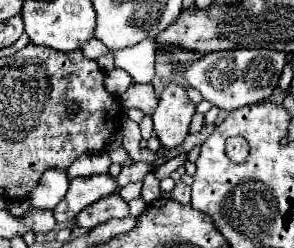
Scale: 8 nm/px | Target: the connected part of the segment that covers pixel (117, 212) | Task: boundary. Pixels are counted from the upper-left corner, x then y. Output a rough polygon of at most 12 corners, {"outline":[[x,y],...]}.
{"outline":[[114,192],[86,206],[76,224],[84,230],[126,218],[128,202]]}

